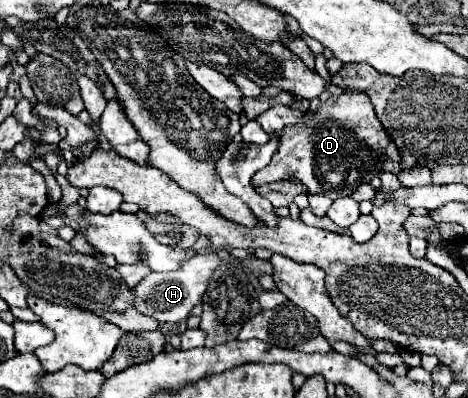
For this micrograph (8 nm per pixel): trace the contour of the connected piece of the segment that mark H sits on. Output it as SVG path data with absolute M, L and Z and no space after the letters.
M208 252L208 254L196 254L194 258L186 260L178 270L174 272L150 272L146 278L142 278L134 288L134 302L132 308L136 308L140 314L144 316L152 316L156 322L168 322L168 324L176 324L188 318L190 310L202 300L202 294L208 288L208 280L212 276L212 272L222 264L222 260L218 258L216 252Z

